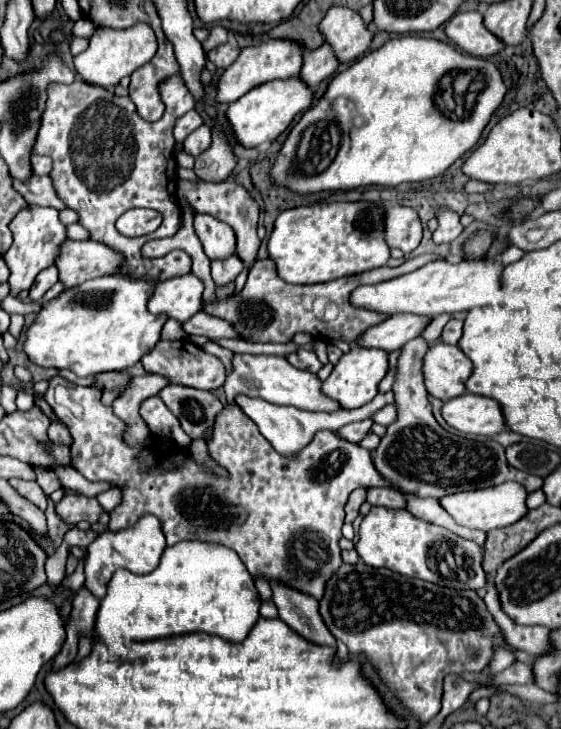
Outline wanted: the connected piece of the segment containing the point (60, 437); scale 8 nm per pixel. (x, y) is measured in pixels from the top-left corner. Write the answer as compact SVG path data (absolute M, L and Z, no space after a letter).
M51 422L49 426L49 440L55 444L69 444L71 446L71 434L61 422Z

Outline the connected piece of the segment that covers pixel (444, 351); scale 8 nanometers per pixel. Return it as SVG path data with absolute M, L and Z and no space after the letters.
M435 342L429 346L423 362L427 392L443 402L467 392L463 384L471 376L471 360L459 346Z

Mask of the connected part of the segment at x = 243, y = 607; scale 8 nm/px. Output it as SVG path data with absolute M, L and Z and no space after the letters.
M187 542L167 546L159 566L143 576L117 570L109 582L107 596L101 600L95 636L105 644L105 658L117 662L127 642L155 640L189 632L209 632L231 642L241 642L259 618L261 598L255 580L243 568L231 548L219 544Z

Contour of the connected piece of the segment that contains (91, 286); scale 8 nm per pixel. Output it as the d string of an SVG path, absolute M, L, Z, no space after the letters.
M117 276L93 278L77 288L63 290L47 302L37 320L27 330L23 350L39 366L69 368L77 376L93 376L109 370L125 370L155 348L161 328L169 320L163 314L151 314L147 304L153 284L145 280L123 280Z

